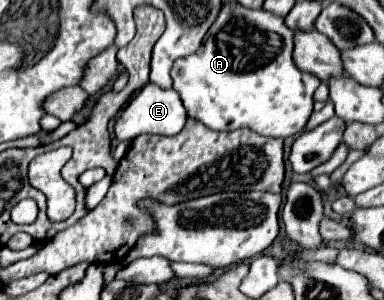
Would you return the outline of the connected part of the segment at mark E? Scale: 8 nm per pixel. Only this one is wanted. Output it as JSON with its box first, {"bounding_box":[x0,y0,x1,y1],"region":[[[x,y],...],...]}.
{"bounding_box":[115,82,187,140],"region":[[[149,82],[133,96],[133,100],[123,108],[121,116],[115,120],[115,136],[117,136],[117,140],[133,140],[135,136],[145,134],[145,132],[173,136],[173,134],[181,132],[181,128],[185,126],[185,118],[187,118],[187,112],[183,108],[177,92],[173,88],[165,90],[165,88]]]}

